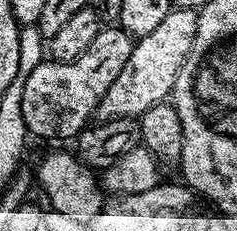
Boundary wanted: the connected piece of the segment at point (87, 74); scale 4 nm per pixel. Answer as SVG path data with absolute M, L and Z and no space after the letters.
M120 27L102 28L99 35L95 35L95 43L79 55L79 59L74 61L55 61L52 59L42 59L27 75L25 86L23 87L23 123L30 134L37 137L69 137L76 138L82 129L90 124L91 118L97 112L97 104L107 95L107 87L115 83L119 71L123 71L123 63L131 59L135 41L124 29Z

